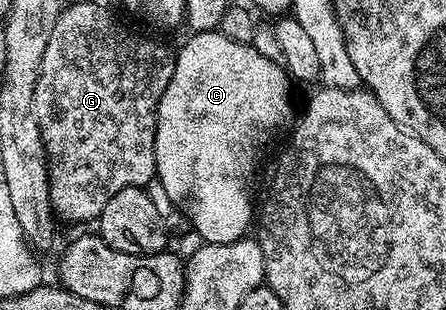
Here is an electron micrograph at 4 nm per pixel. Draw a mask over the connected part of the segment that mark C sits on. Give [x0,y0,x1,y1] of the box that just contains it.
[154,31,296,244]

